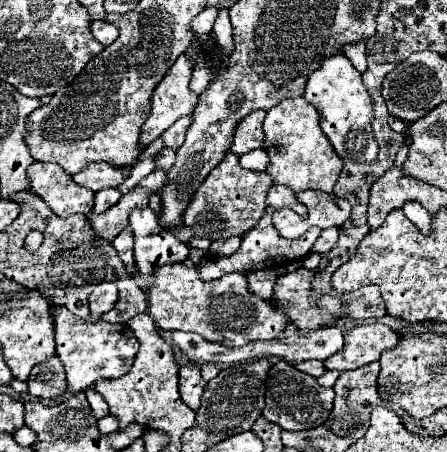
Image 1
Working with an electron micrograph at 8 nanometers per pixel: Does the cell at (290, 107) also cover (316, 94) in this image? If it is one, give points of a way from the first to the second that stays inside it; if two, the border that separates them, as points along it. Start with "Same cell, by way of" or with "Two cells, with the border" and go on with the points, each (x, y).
Two cells, with the border (303, 97), (311, 106), (317, 109), (320, 125), (325, 136), (333, 145), (335, 152), (344, 161)

